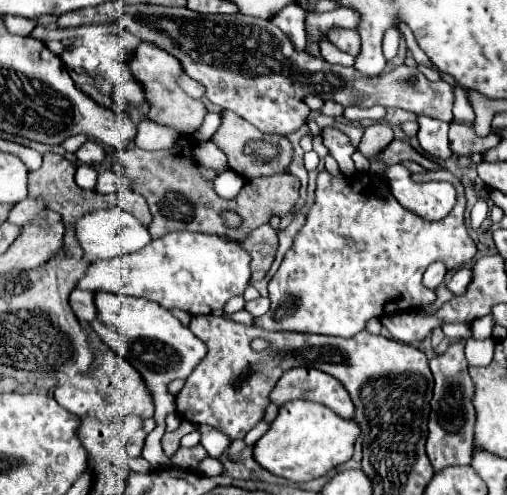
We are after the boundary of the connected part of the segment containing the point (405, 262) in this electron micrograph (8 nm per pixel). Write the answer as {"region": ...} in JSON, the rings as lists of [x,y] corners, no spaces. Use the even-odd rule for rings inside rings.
{"region":[[[325,169],[317,175],[315,203],[307,213],[305,225],[293,239],[291,249],[285,253],[279,271],[269,281],[271,309],[267,315],[255,319],[255,325],[269,331],[299,331],[299,333],[321,333],[335,337],[353,337],[365,329],[365,323],[373,317],[387,313],[423,309],[437,299],[437,293],[423,287],[423,271],[433,261],[443,261],[449,271],[469,263],[477,245],[469,237],[465,227],[465,191],[461,181],[451,171],[425,171],[421,181],[449,181],[457,189],[457,205],[443,221],[425,221],[405,211],[399,201],[391,195],[387,181],[363,173],[363,175],[331,175]]]}

